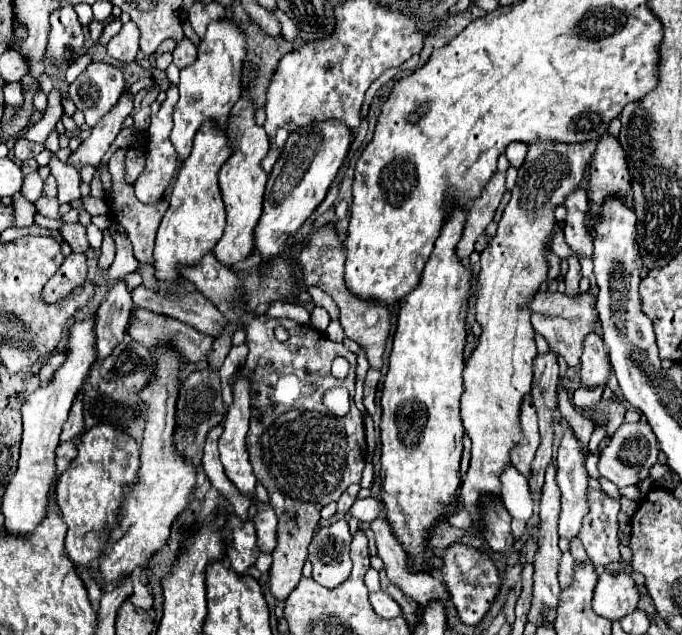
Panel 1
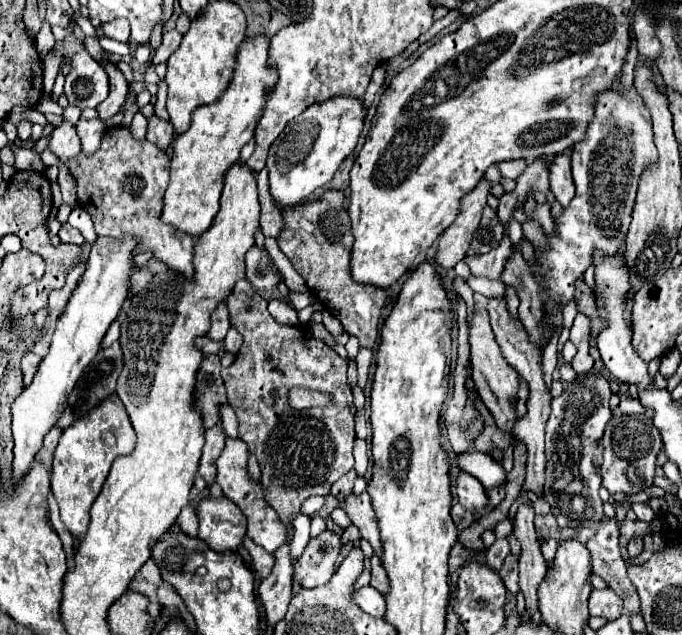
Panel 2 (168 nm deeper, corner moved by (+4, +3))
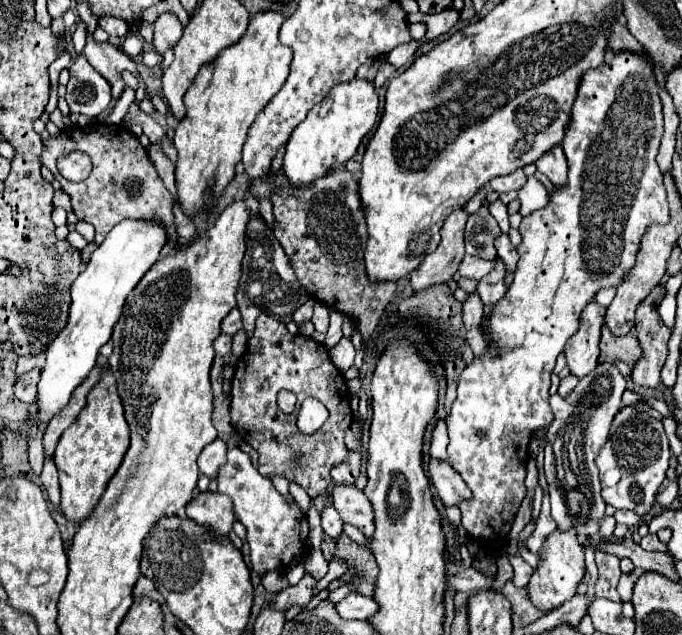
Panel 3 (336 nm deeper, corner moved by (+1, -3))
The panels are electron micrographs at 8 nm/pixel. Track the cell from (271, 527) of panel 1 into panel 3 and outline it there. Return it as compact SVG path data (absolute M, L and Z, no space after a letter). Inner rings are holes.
M240 448L228 452L228 462L218 470L218 492L230 496L236 520L246 528L246 542L250 546L252 568L264 576L266 572L286 572L296 556L302 556L308 540L308 516L288 494L282 496L274 484L264 478L250 462L250 456Z

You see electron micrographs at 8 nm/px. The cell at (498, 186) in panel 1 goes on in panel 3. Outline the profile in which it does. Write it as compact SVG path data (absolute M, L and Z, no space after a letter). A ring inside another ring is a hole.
M464 210L452 212L442 226L442 240L438 248L424 258L424 262L412 272L410 286L420 292L428 286L448 282L458 270L460 258L464 258L464 220L468 214Z

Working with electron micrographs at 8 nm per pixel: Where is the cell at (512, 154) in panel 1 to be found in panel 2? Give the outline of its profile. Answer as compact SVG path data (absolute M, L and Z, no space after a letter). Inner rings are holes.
M521 158L519 160L507 160L507 162L497 164L497 168L499 168L501 176L515 180L521 174L521 170L525 170L525 160L521 160Z

